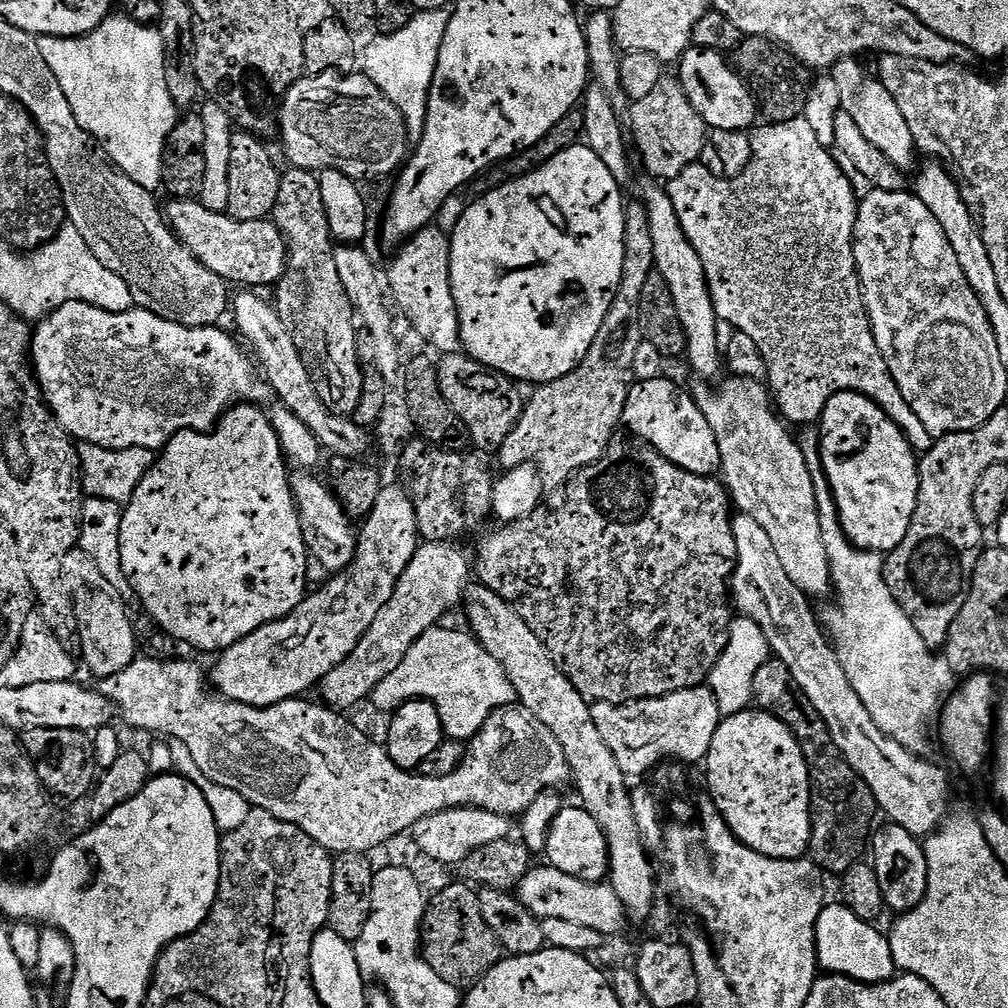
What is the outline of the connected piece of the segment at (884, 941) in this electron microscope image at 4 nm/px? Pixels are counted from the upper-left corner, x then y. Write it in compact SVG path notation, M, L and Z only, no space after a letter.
M829 903L821 910L816 924L816 952L819 967L833 976L849 976L864 984L880 984L897 975L898 969L888 937L876 929L875 923L868 923L843 903Z

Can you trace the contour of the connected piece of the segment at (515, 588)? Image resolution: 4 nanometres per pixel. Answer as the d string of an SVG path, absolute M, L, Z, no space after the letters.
M617 439L609 444L602 459L595 460L567 481L560 508L545 516L533 514L524 520L505 523L497 527L493 536L486 537L480 548L479 583L501 596L539 634L550 658L558 670L570 678L578 694L582 694L584 700L598 704L629 704L632 700L649 700L683 688L701 687L728 645L734 619L730 607L730 577L736 566L736 540L732 536L732 520L728 516L730 497L727 488L719 479L682 470L651 444L627 439Z

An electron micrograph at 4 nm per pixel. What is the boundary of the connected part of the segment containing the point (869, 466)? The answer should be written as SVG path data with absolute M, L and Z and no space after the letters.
M839 392L829 398L824 405L824 460L832 464L836 456L852 456L852 473L844 488L850 501L840 504L844 516L857 512L860 517L856 524L860 532L850 536L851 543L877 554L887 554L906 538L910 530L912 515L918 502L920 489L920 466L917 453L912 453L912 444L904 437L904 432L876 405L871 396L860 392Z

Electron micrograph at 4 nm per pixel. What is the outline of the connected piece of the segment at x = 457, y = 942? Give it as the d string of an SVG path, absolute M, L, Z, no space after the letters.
M455 882L435 893L427 906L416 941L420 956L448 984L462 988L478 980L504 958L497 936L484 920L486 911L469 883Z

